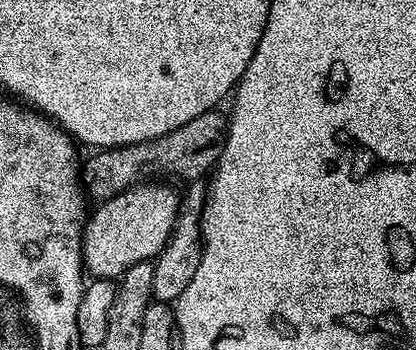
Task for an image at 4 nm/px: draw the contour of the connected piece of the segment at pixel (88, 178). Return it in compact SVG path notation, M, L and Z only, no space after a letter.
M213 110L206 114L198 114L186 126L178 126L178 130L170 130L170 134L162 134L150 142L138 142L125 148L101 148L91 153L92 157L82 164L82 187L93 201L103 202L114 198L119 192L125 192L136 184L155 181L157 178L170 178L166 176L177 176L183 182L204 180L215 169L220 161L220 151L224 145L224 133L228 131L228 121L225 113Z

